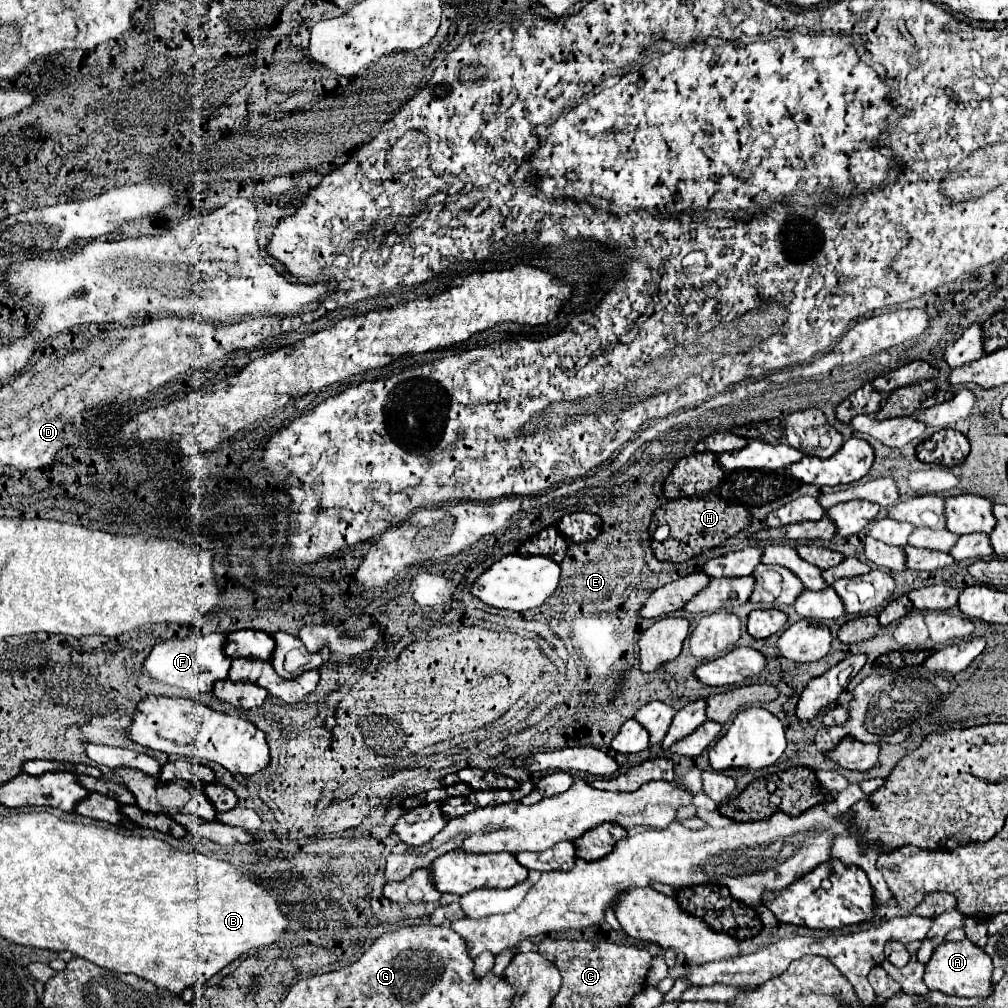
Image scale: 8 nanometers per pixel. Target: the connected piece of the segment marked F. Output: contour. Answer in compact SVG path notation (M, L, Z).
M218 632L208 636L190 636L182 640L180 638L164 640L152 648L148 658L144 660L144 668L152 678L164 684L206 694L206 692L212 692L214 682L228 678L232 660L224 656L224 642L226 642L226 636Z

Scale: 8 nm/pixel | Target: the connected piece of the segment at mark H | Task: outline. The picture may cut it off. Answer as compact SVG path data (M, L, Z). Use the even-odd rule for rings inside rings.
M706 494L706 496L680 498L680 500L666 502L662 508L656 510L650 530L664 524L670 526L670 536L664 542L652 542L654 556L664 562L684 562L694 556L700 556L702 552L710 548L720 546L726 538L748 528L750 514L748 514L748 508L742 504L728 504L714 494Z

